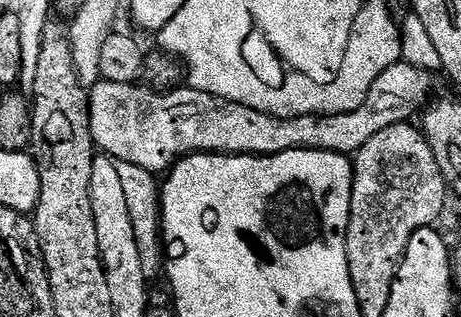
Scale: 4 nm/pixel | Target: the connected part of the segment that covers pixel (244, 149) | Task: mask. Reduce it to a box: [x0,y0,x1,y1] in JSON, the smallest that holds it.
[89,59,433,175]

